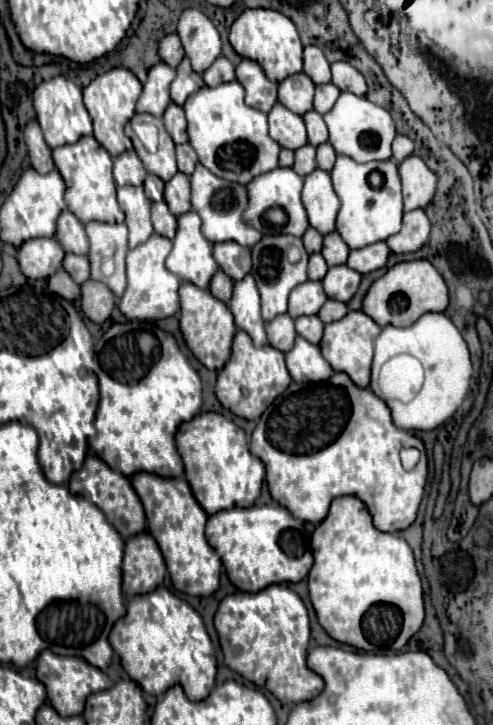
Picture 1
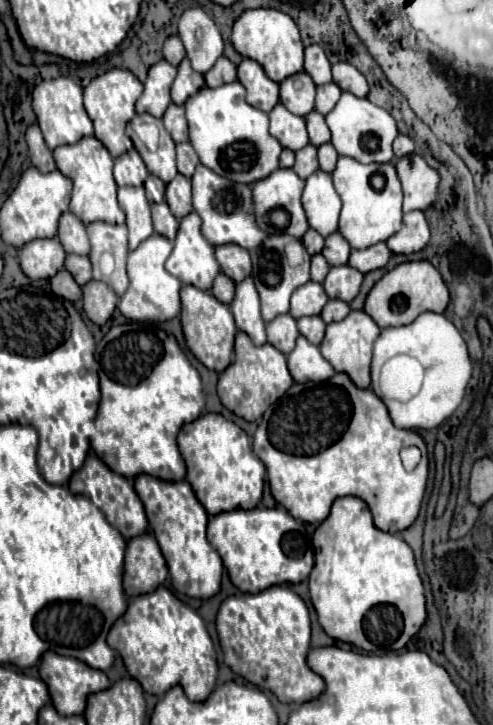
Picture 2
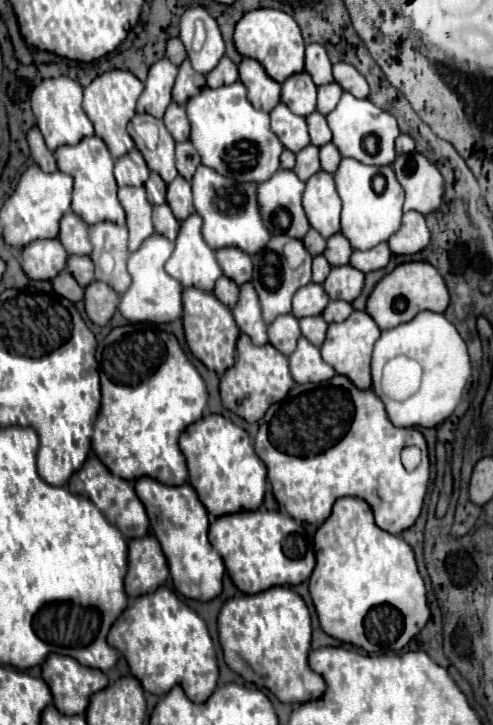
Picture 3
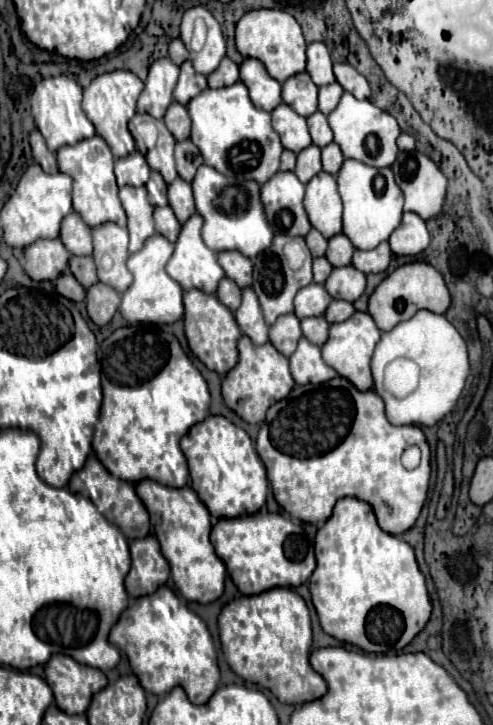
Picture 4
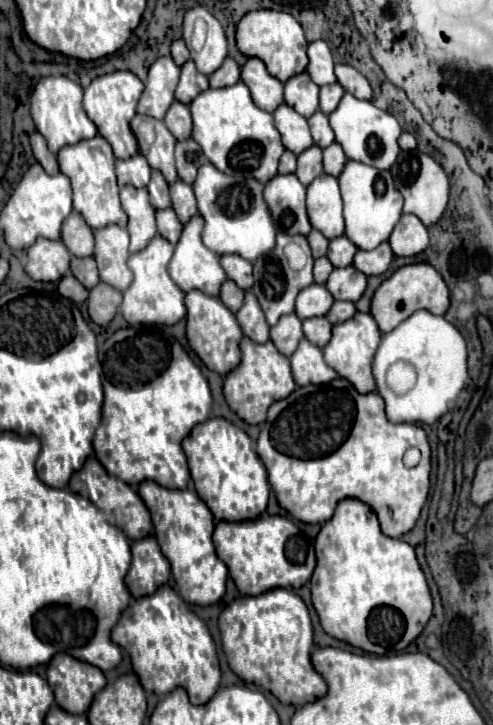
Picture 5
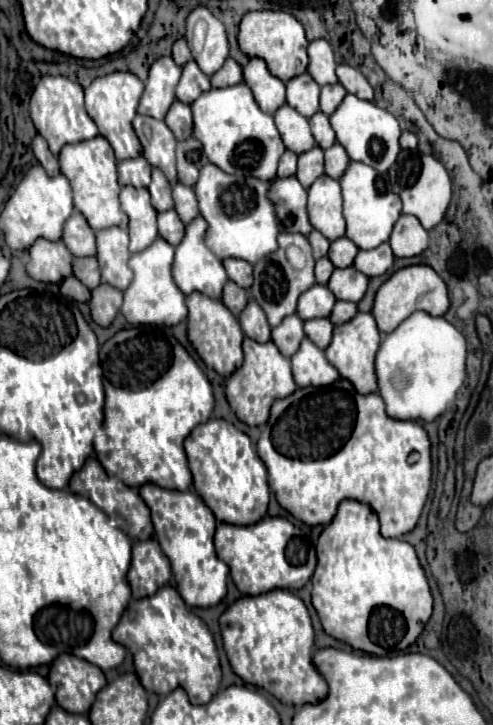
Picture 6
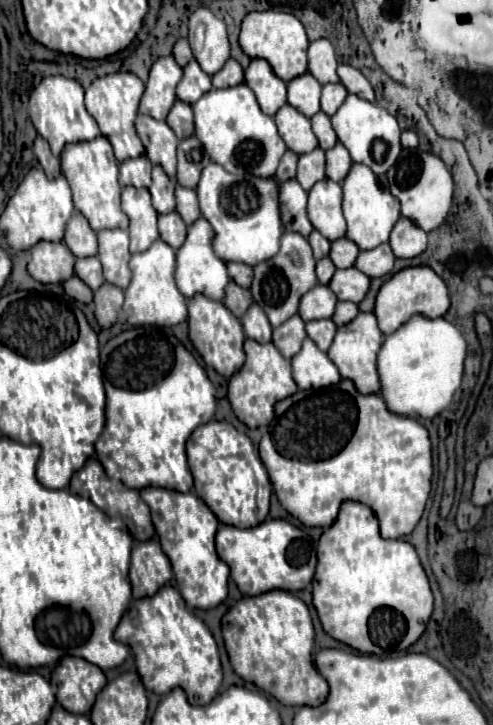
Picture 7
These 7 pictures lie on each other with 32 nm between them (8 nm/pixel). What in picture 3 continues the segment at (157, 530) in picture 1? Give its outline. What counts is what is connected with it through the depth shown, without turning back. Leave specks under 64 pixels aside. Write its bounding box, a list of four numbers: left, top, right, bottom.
[134,478,224,602]

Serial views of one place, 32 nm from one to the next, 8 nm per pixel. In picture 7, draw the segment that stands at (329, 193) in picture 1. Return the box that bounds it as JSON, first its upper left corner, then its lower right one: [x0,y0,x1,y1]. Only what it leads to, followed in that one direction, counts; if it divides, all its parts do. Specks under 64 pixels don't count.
[308,178,346,242]

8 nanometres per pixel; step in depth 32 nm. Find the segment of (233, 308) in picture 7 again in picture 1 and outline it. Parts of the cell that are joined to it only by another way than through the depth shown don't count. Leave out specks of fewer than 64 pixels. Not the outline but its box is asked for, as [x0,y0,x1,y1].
[210,270,234,302]

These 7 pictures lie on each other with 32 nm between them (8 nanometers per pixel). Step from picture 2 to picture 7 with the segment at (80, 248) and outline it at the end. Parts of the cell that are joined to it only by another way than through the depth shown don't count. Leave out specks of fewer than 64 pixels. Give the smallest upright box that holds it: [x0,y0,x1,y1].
[64,212,98,258]

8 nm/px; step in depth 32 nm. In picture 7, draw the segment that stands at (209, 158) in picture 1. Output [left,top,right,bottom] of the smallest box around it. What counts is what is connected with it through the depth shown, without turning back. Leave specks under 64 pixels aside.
[192,84,286,176]

